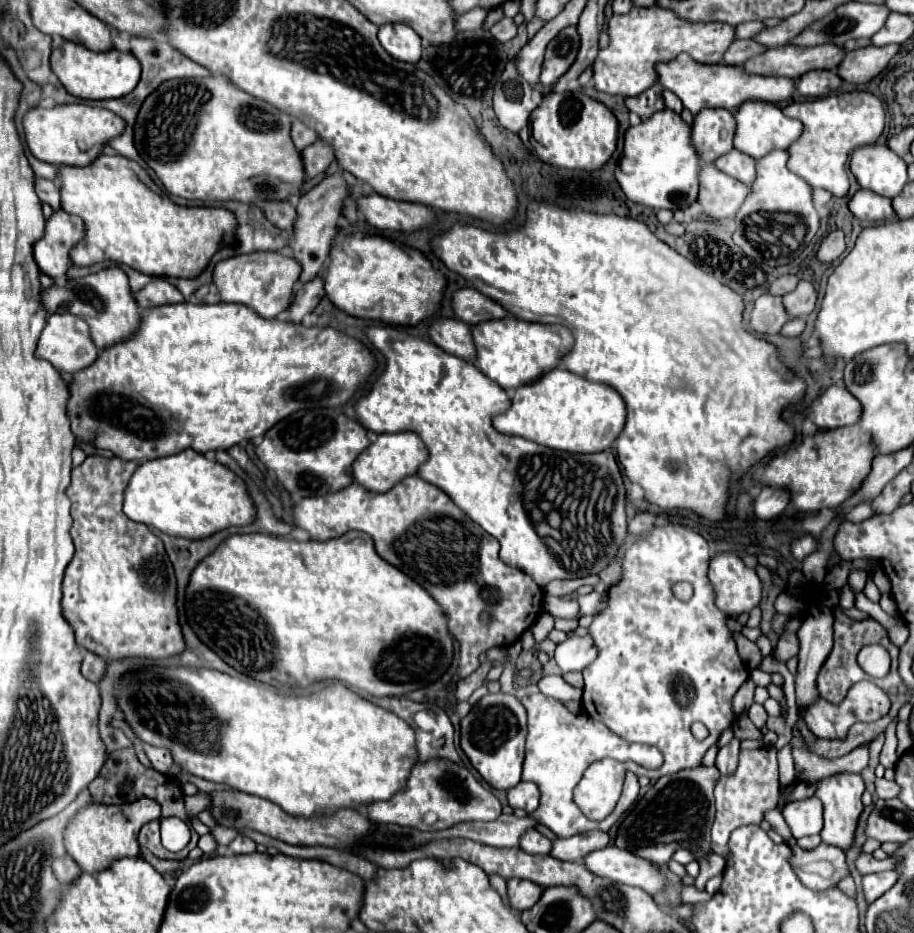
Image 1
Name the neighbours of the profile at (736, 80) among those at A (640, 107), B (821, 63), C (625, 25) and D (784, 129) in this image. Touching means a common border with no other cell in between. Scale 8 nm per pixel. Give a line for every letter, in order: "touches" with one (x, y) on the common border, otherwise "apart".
A: touches (661, 84)
B: touches (766, 75)
C: touches (690, 56)
D: touches (756, 100)

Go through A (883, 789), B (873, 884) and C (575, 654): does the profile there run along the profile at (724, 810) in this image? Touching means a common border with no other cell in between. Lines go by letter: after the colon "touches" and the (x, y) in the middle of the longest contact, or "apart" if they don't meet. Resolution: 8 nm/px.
A: apart
B: apart
C: apart

